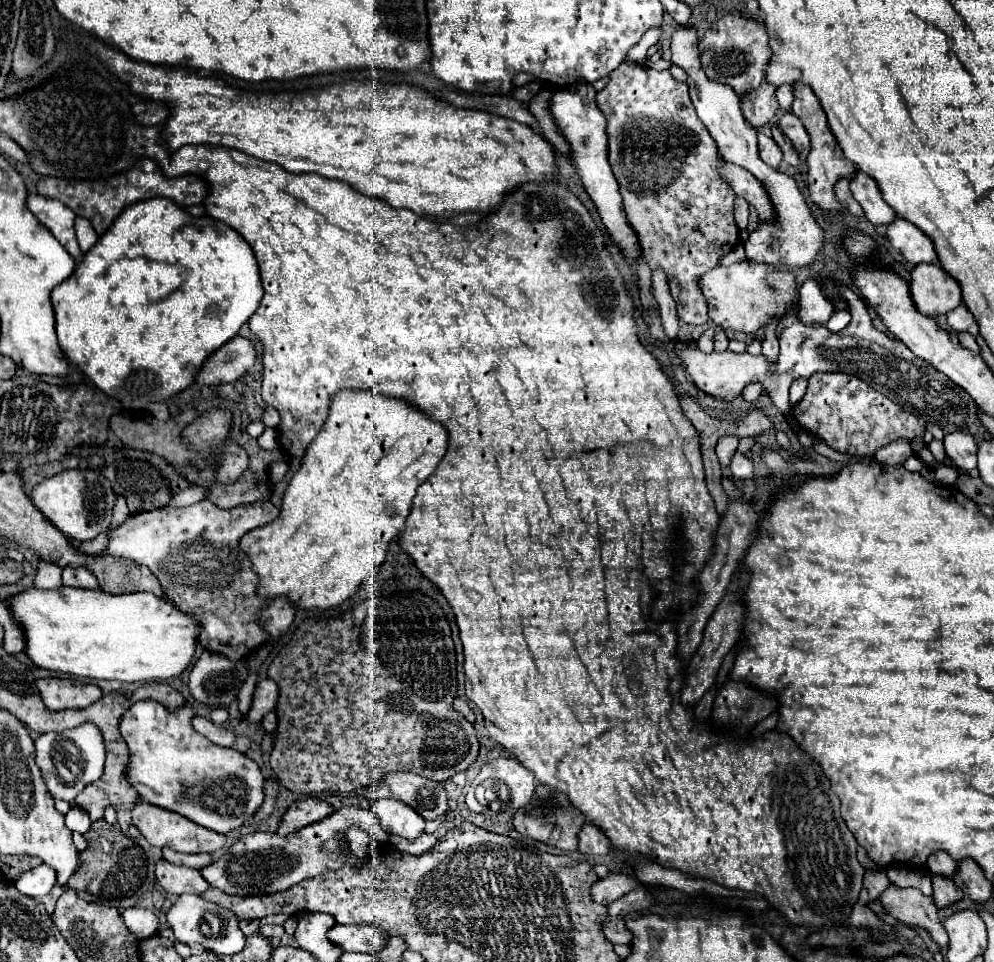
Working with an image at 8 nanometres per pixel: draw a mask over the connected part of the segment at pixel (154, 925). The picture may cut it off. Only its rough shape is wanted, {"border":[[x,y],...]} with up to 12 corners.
{"border":[[142,907],[122,911],[124,925],[142,941],[156,933],[158,917]]}

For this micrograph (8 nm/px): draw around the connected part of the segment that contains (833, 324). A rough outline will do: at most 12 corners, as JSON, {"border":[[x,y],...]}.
{"border":[[836,311],[825,326],[832,333],[850,323],[848,311]]}

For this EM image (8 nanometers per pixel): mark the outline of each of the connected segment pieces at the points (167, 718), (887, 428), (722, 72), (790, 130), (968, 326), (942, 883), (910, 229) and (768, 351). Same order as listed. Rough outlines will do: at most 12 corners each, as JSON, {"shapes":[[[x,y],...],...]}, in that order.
{"shapes":[[[134,703],[120,733],[142,801],[226,835],[262,771],[190,723]],[[846,373],[812,375],[792,415],[850,455],[924,421]],[[724,15],[698,43],[708,79],[738,95],[772,55],[758,19]],[[784,113],[780,129],[792,139],[800,159],[810,151],[802,121],[792,113]],[[958,305],[946,315],[956,333],[978,335],[972,313]],[[932,875],[932,899],[944,909],[964,897],[954,881]],[[894,219],[888,241],[910,265],[934,263],[932,241],[910,221]],[[768,329],[762,341],[762,355],[776,363],[778,339],[776,329]]]}

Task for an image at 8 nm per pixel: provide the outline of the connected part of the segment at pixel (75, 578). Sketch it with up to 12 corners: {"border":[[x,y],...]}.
{"border":[[66,567],[62,583],[66,587],[100,589],[94,573],[80,567]]}

